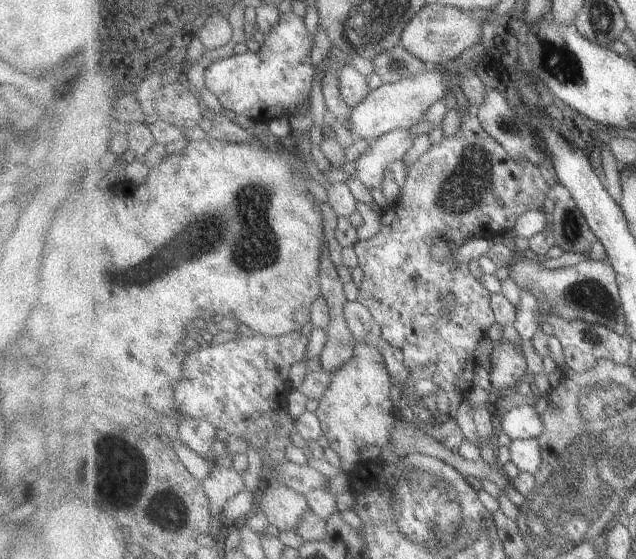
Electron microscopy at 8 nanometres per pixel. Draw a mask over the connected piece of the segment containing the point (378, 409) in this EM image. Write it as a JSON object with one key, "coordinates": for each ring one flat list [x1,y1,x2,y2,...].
{"coordinates":[[358,342,354,350,354,357,332,374,329,388,320,400,320,405,315,413,319,417,324,430,324,444,329,445,341,456,341,470,346,474,353,471,357,462,360,461,360,453,363,449,371,445,382,447,391,440,397,422,397,412,395,412,393,400,391,400,391,383,392,378,386,358,379,347,369,343]]}

